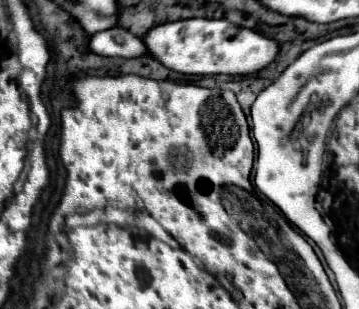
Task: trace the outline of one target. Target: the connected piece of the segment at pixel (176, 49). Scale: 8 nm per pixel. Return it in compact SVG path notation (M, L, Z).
M209 18L165 22L153 26L141 40L147 44L147 54L167 70L175 70L179 74L199 74L199 76L251 74L273 62L279 50L279 44L275 40L269 40L249 28L239 28L227 20L209 20Z

